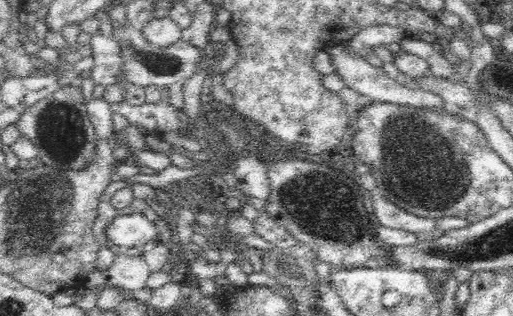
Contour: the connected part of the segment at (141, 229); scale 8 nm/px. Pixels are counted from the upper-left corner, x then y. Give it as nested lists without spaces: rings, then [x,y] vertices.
[[[142,213],[117,214],[106,227],[105,234],[110,244],[116,244],[123,250],[142,247],[158,236],[155,224]]]

